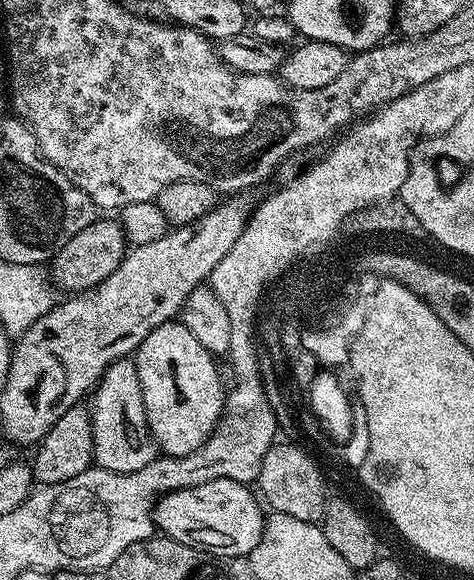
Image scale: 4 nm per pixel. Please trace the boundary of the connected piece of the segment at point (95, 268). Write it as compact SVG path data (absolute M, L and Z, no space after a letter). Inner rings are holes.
M97 217L92 223L85 225L81 233L69 237L69 241L65 241L65 245L61 245L61 249L49 261L52 284L60 292L67 291L63 293L78 293L93 289L93 285L101 285L101 281L105 281L105 277L109 277L109 273L113 273L113 269L121 265L128 250L127 234L123 231L123 224L118 218Z

